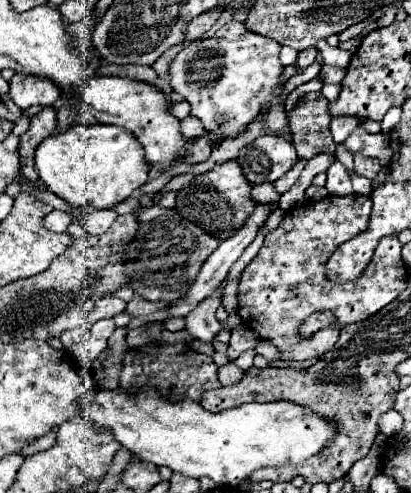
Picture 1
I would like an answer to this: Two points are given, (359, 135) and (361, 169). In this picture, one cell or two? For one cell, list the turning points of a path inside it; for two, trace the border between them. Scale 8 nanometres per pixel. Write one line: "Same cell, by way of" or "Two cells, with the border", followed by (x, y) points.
Two cells, with the border (354, 155), (355, 153), (362, 153), (363, 155), (372, 158), (377, 158), (381, 162), (381, 166)

